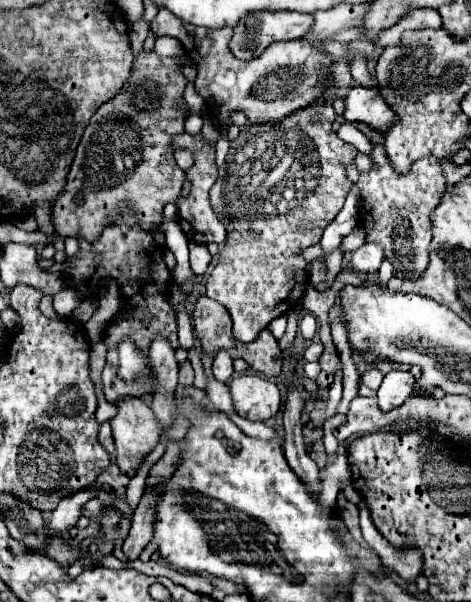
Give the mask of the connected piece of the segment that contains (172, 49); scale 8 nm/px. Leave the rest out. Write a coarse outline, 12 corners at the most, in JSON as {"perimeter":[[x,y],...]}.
{"perimeter":[[158,36],[154,48],[162,56],[180,58],[182,44],[172,36]]}

